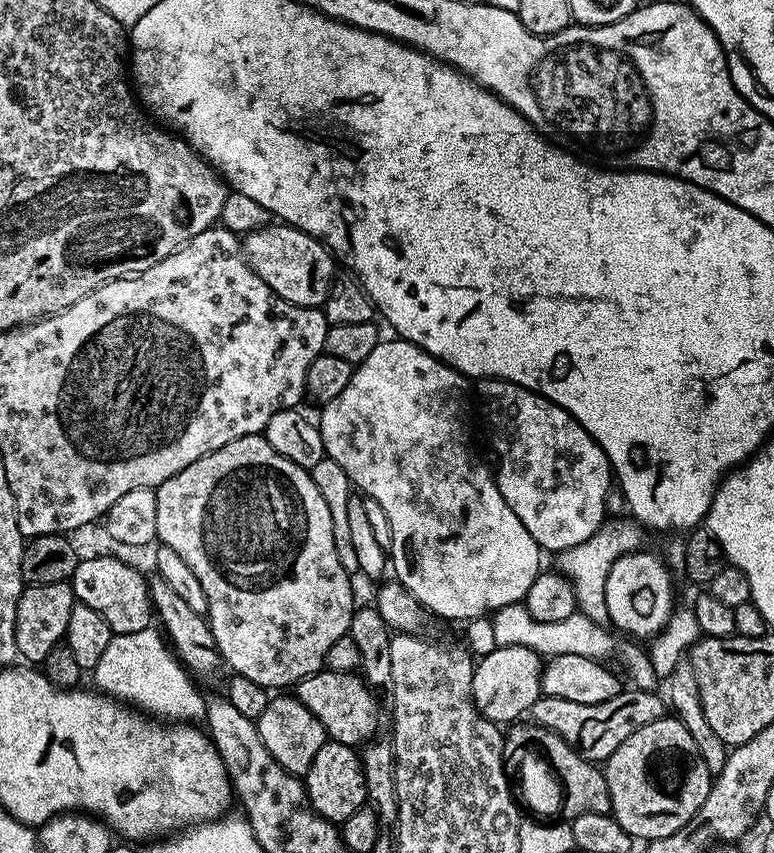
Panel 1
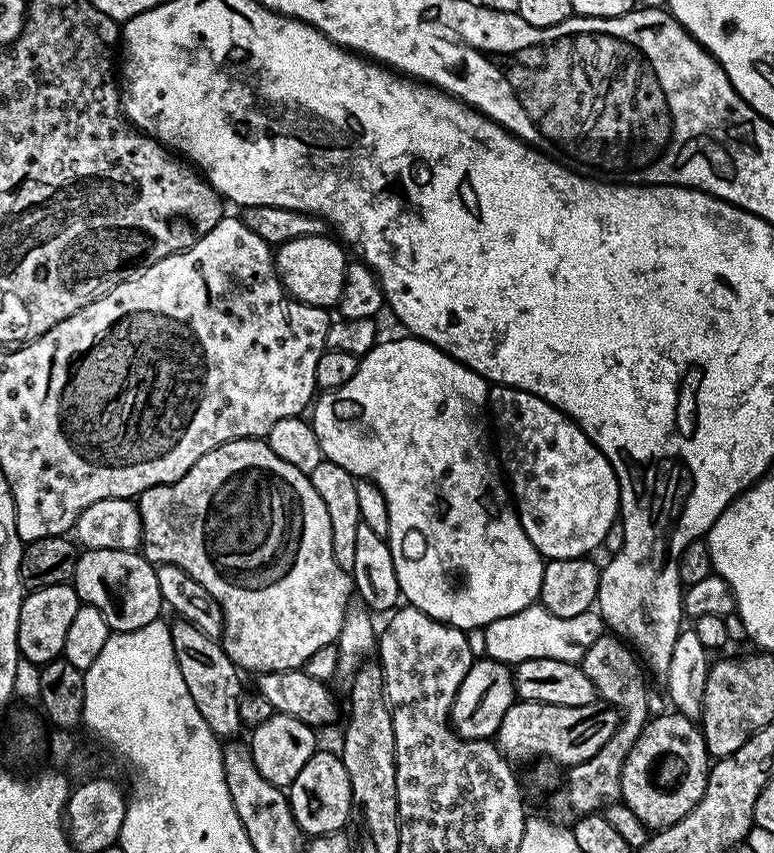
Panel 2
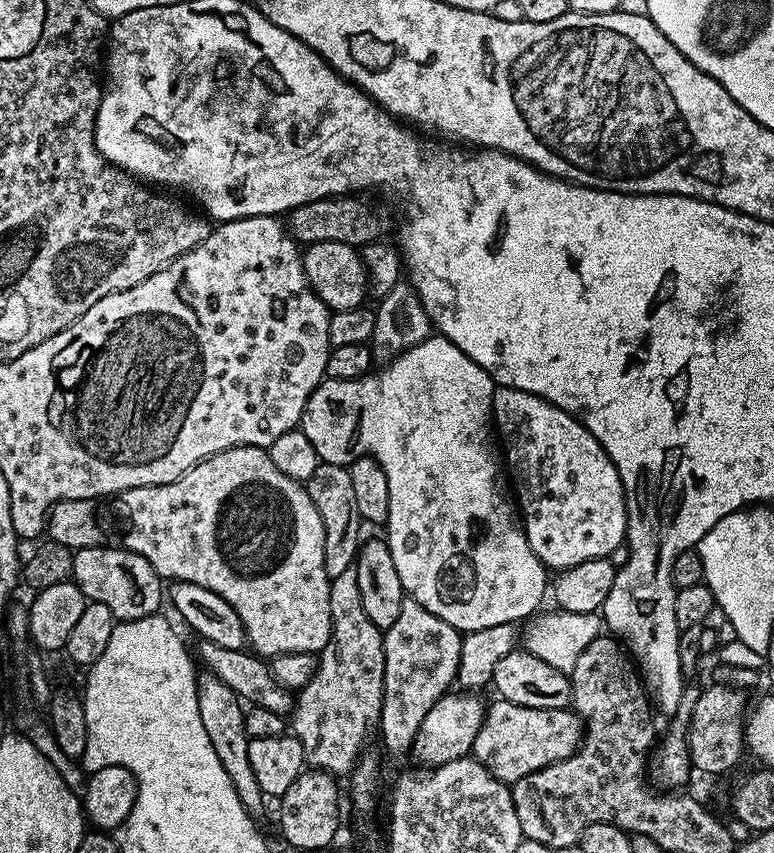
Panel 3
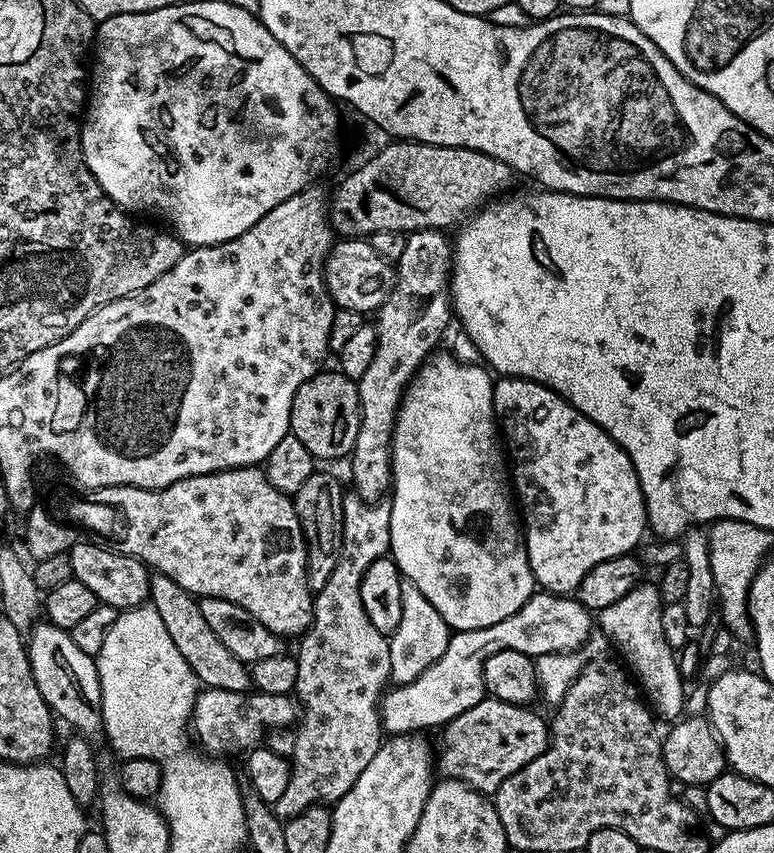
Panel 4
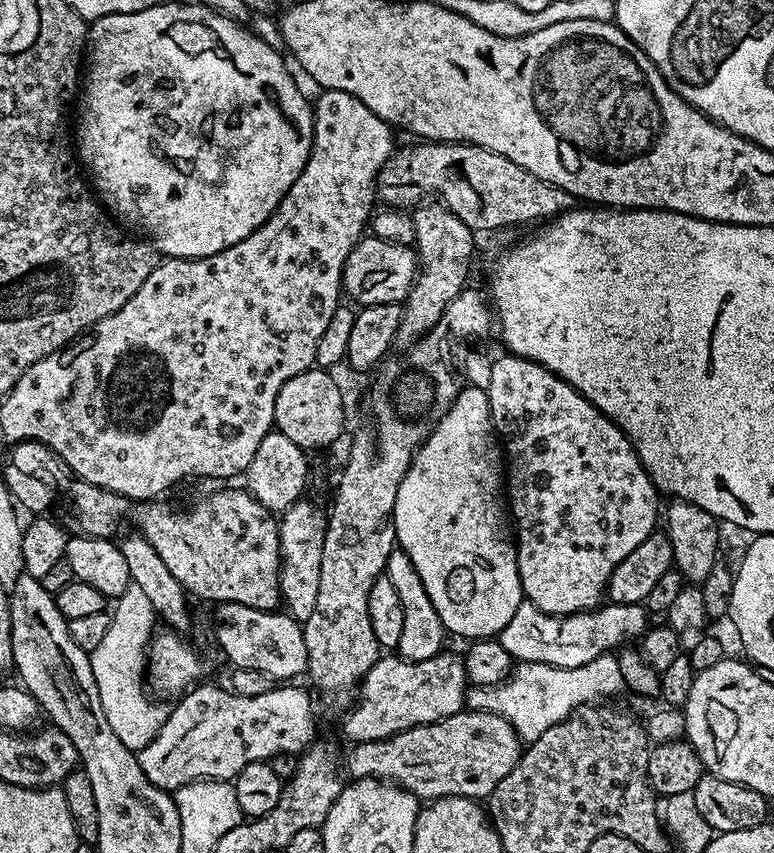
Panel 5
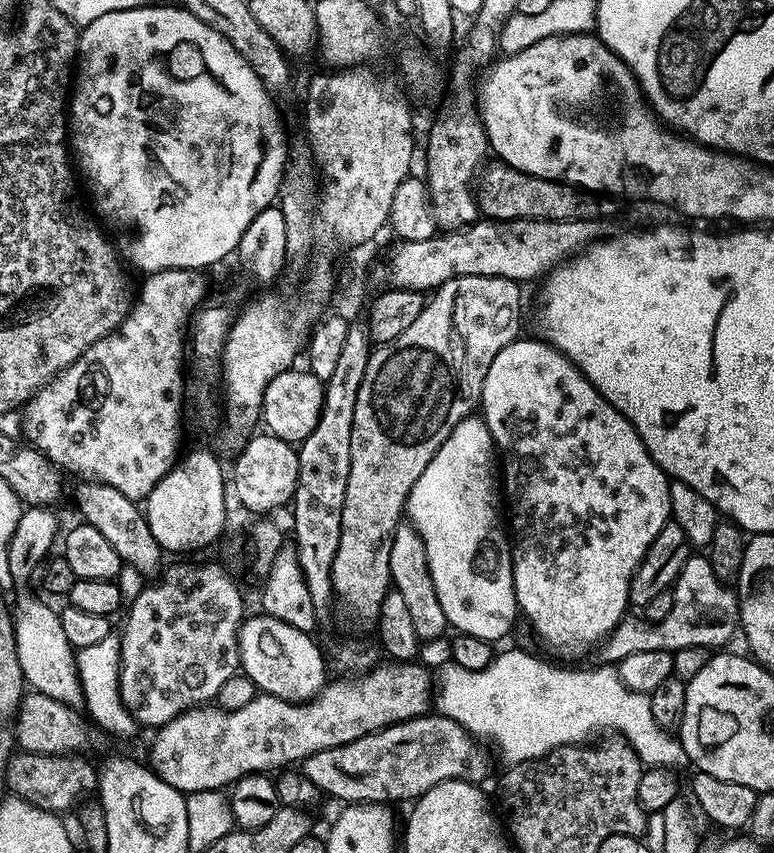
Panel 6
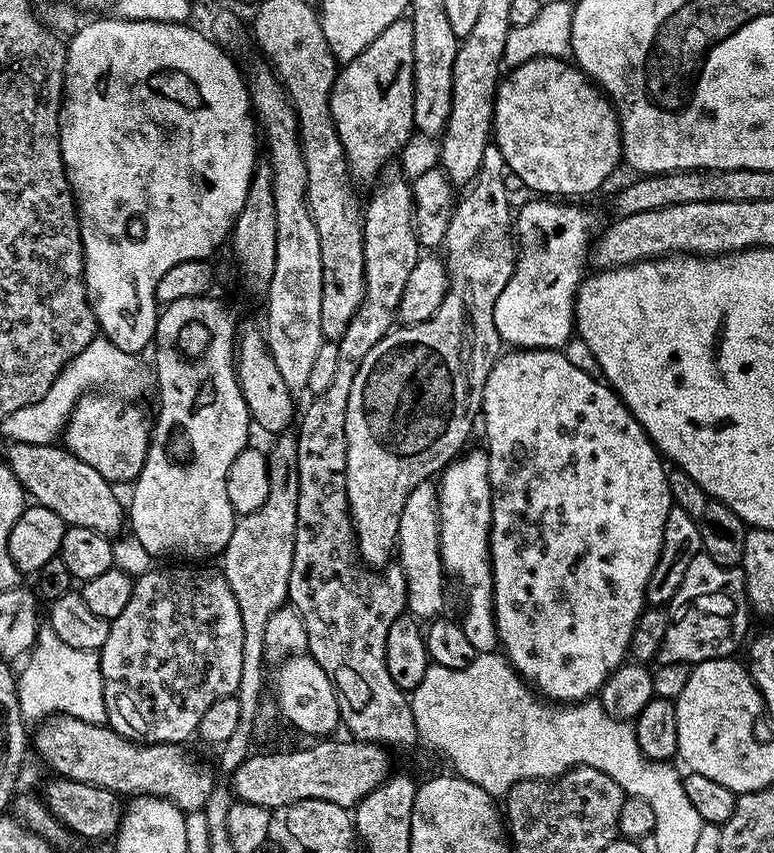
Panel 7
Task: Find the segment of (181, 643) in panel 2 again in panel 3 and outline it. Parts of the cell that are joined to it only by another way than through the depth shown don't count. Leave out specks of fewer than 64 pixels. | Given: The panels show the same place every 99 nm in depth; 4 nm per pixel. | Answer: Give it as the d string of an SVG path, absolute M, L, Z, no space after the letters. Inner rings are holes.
M204 670L197 675L198 714L202 714L202 726L206 726L206 734L210 738L214 750L218 754L218 762L222 762L226 774L230 774L230 782L234 782L234 790L242 802L242 806L250 814L257 814L264 808L266 797L258 786L258 778L254 778L254 769L250 767L250 740L244 729L245 705L239 696L212 672Z

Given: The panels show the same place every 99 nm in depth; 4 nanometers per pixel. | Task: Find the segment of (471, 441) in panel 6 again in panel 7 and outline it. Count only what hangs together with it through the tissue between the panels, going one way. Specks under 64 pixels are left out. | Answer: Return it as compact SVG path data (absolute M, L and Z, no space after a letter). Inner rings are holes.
M465 451L443 469L438 480L440 497L440 553L445 573L460 583L468 595L468 613L462 616L466 638L477 653L497 647L496 612L492 608L492 561L488 555L488 532L492 529L492 487L487 451Z

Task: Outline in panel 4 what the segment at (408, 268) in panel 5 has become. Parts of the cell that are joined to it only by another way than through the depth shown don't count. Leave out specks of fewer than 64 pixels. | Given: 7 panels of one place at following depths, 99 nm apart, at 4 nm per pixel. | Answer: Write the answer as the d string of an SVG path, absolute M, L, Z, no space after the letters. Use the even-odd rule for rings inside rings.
M340 238L328 251L324 281L337 308L372 314L380 309L382 302L386 302L390 290L396 285L396 269L393 261L374 251L367 238Z

